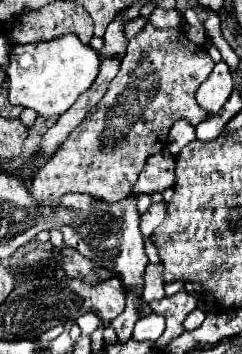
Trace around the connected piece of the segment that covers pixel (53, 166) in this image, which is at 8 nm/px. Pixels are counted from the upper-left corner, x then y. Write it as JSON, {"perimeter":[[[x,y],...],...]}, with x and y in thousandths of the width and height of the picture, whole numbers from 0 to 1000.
{"perimeter":[[[607,65],[591,88],[533,116],[525,150],[500,172],[500,195],[483,218],[459,229],[426,280],[360,319],[343,347],[310,370],[293,370],[293,381],[269,393],[252,421],[153,483],[153,494],[120,523],[128,556],[161,568],[244,562],[285,545],[360,545],[384,551],[393,562],[434,562],[434,568],[492,568],[525,556],[607,444],[690,415],[698,364],[731,336],[764,331],[798,353],[855,336],[855,319],[831,314],[806,285],[806,257],[864,218],[880,184],[888,178],[864,161],[855,138],[847,133],[831,138],[822,127],[789,121],[756,82],[657,88],[624,65]]]}

